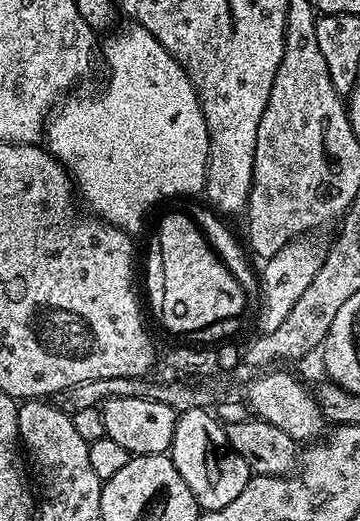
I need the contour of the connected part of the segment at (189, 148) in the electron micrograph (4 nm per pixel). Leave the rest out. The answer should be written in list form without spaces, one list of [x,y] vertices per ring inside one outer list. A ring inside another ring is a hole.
[[[128,27],[123,29],[122,32],[114,31],[112,34],[109,34],[114,34],[114,36],[109,36],[106,40],[103,40],[103,48],[105,44],[105,64],[109,67],[109,81],[106,82],[105,89],[98,96],[70,95],[52,113],[51,119],[47,124],[47,151],[60,164],[65,165],[69,169],[69,174],[73,178],[73,183],[80,199],[81,196],[85,199],[86,204],[94,211],[92,213],[96,217],[107,221],[108,224],[115,225],[117,228],[121,228],[124,232],[136,234],[141,228],[141,208],[149,208],[152,204],[157,204],[160,200],[167,199],[168,196],[189,196],[192,192],[200,193],[204,189],[207,158],[209,157],[209,131],[207,130],[207,122],[203,118],[203,110],[197,97],[197,91],[193,89],[193,84],[190,82],[189,75],[185,72],[182,64],[146,28]]]

